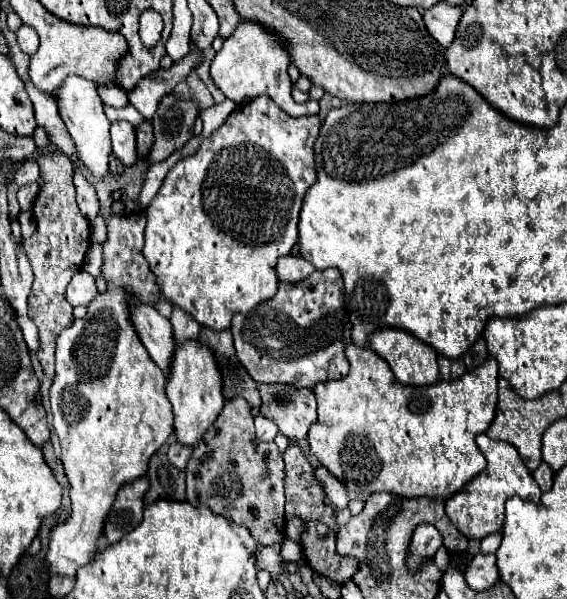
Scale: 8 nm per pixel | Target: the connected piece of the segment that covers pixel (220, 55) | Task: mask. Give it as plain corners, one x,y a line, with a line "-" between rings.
242,21
238,29
224,41
224,47
216,53
210,65
210,77
216,87
236,103
248,103
258,95
270,95
288,115
302,117
302,115
316,115
320,111
319,102
311,99
309,105
294,103
290,89
292,81
288,77
288,63
290,55
284,51
284,45
278,37
268,33
262,25

